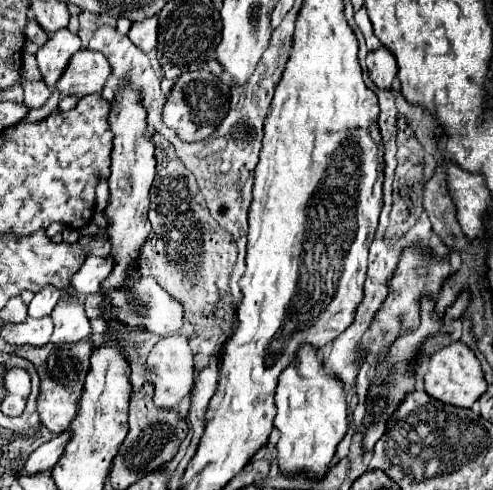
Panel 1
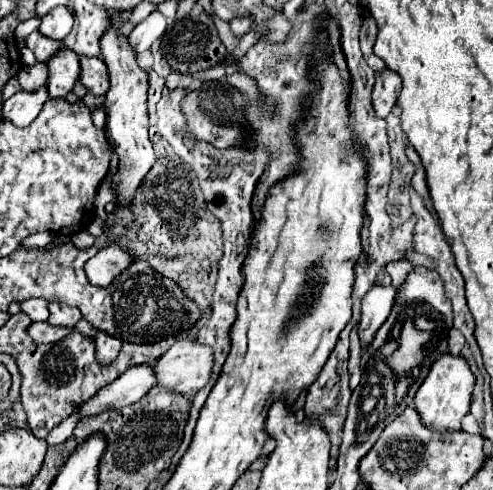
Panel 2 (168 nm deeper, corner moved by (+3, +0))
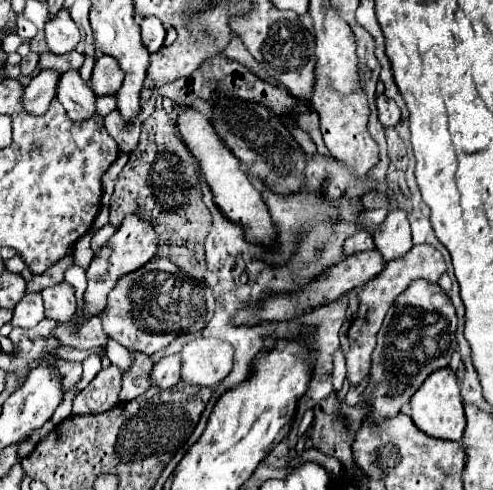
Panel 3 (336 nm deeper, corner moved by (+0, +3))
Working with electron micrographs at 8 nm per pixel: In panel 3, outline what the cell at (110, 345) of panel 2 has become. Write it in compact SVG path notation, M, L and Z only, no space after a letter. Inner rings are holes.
M110 365L108 369L102 369L92 383L84 391L81 391L74 399L72 405L73 415L100 414L112 409L108 405L118 405L118 393L120 393L120 371ZM102 371L108 371L102 375Z

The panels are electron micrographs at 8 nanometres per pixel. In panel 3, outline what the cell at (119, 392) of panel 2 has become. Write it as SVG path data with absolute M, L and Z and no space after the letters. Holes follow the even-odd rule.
M178 355L160 359L152 369L152 385L160 389L174 387L180 381L180 369L182 369L182 361L178 359Z

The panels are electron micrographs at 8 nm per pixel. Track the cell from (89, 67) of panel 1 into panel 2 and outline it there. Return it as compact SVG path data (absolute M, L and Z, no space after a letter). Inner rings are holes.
M81 58L79 80L95 96L103 96L109 90L107 66L101 58Z

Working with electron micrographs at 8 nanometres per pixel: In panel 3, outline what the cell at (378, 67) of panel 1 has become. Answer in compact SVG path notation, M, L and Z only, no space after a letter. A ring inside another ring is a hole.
M378 95L376 105L378 105L378 119L384 127L396 127L400 123L402 113L392 99L388 99L386 95Z

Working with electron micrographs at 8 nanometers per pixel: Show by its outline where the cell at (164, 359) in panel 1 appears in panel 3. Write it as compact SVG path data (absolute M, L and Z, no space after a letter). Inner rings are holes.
M196 337L194 341L184 343L180 357L182 381L214 387L232 371L234 349L230 343L214 337Z

